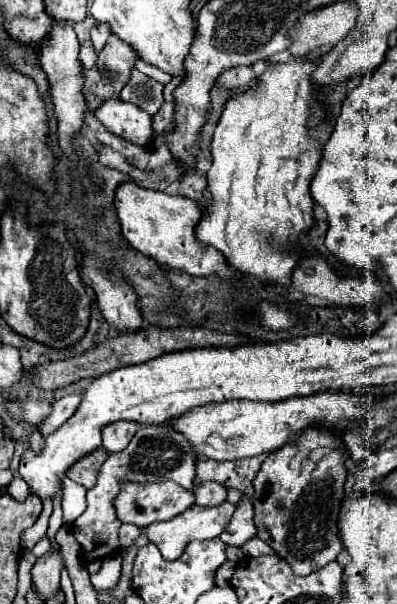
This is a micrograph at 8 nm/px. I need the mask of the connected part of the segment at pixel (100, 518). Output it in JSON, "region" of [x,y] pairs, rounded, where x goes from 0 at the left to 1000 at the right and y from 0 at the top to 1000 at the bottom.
{"region":[[[431,702],[350,705],[345,719],[335,722],[335,728],[310,748],[275,752],[270,765],[249,781],[244,801],[219,811],[219,844],[184,868],[184,887],[204,901],[209,930],[239,930],[239,927],[285,921],[290,914],[305,911],[305,897],[300,897],[305,861],[295,858],[295,848],[290,848],[290,825],[305,815],[310,798],[370,801],[370,798],[436,795],[461,808],[486,811],[491,768],[496,768],[496,752],[486,738]]]}

